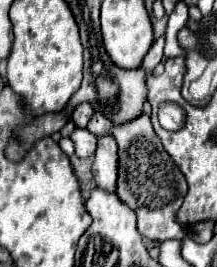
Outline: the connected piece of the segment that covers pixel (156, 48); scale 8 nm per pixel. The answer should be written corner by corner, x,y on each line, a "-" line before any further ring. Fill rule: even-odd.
158,38
158,40
152,44
152,48
148,50
148,56
142,60
142,68
144,68
148,74
152,74
152,70
160,64
160,60
162,60
162,50
164,50
164,38

